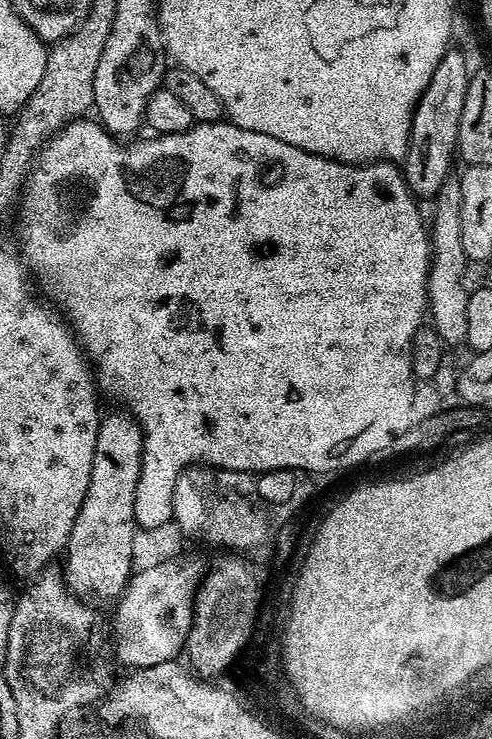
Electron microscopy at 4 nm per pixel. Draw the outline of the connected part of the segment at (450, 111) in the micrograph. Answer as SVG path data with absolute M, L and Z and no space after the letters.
M449 50L438 62L426 90L420 96L416 111L412 113L412 129L408 139L408 152L402 161L404 181L413 197L434 198L449 173L453 171L452 159L458 156L460 142L460 119L466 102L466 90L470 73L466 68L464 52Z

